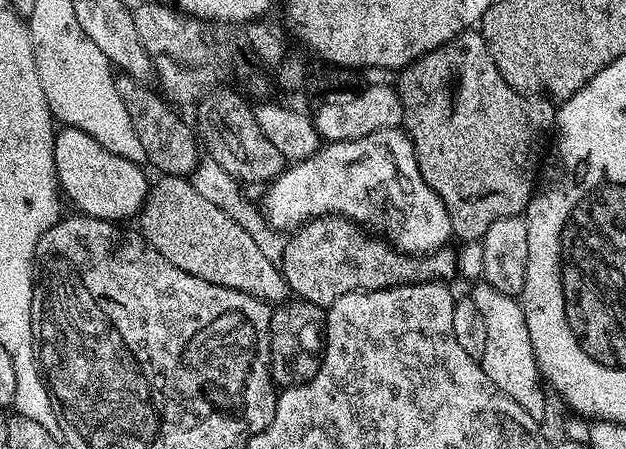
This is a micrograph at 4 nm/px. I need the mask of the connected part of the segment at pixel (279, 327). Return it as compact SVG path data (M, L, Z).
M289 300L272 311L272 376L280 388L301 386L320 371L324 349L323 309L303 300Z

